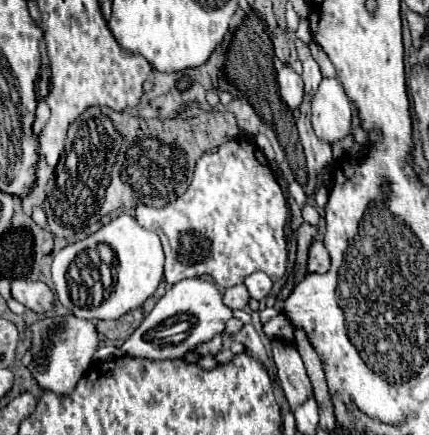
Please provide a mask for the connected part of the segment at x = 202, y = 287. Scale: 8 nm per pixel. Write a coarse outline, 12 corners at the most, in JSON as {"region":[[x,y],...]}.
{"region":[[212,281],[176,283],[120,347],[180,359],[224,333]]}

